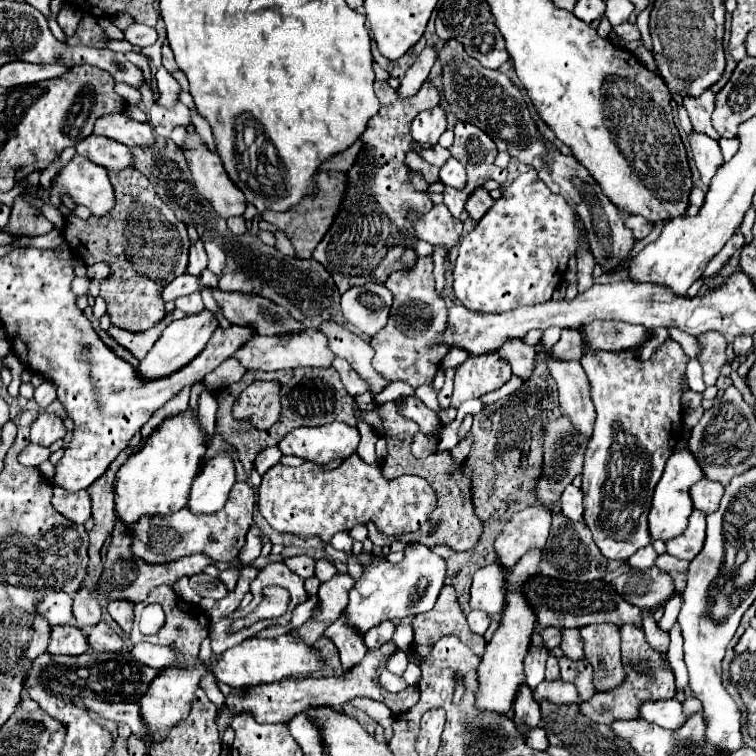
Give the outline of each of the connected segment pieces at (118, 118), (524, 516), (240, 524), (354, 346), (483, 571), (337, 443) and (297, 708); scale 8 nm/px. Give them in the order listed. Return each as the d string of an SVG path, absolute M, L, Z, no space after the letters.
M125 113L99 117L93 133L105 135L127 147L153 147L153 129L147 123L133 121Z
M527 507L515 513L495 539L495 555L501 569L511 571L531 547L543 547L549 537L549 527L551 511L547 507Z
M235 483L225 507L215 515L191 515L183 509L175 515L139 521L139 539L133 539L133 551L147 563L167 563L185 555L203 553L213 563L231 563L245 545L245 535L251 527L255 493L247 483Z
M327 323L327 327L323 327L323 333L329 337L329 347L331 351L349 361L349 365L357 371L357 375L369 385L371 393L381 393L389 381L383 379L373 367L371 367L371 359L373 359L373 347L363 341L357 335L351 335L345 327L337 325L337 323Z
M497 563L481 567L473 575L469 607L481 609L487 615L497 615L503 611L505 603L505 587L503 587L505 571L499 571Z
M333 421L323 427L299 427L277 445L283 455L297 455L323 465L337 457L349 457L359 445L359 431L353 425Z
M391 641L391 643L385 643L379 651L367 651L365 659L359 665L355 665L351 671L343 673L341 677L317 677L317 679L303 679L303 681L283 679L283 681L271 683L271 685L247 687L247 695L243 695L243 699L227 699L225 703L237 711L253 713L255 721L259 721L259 723L285 723L285 721L293 719L295 715L307 713L309 709L315 709L315 707L331 707L331 709L337 707L339 709L343 703L349 703L355 697L369 697L369 699L381 701L395 715L399 715L419 701L420 693L418 688L413 686L408 686L397 694L387 693L385 689L381 689L379 675L387 667L387 661L395 651L397 651L397 645Z

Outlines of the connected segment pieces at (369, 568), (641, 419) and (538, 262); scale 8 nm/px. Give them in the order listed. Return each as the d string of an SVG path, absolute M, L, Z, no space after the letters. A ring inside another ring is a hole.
M355 541L353 553L365 565L365 573L349 591L349 603L345 607L347 625L353 627L357 633L365 635L371 627L383 621L395 621L407 615L419 615L419 613L431 611L443 587L445 569L447 569L445 561L439 555L431 553L425 545L407 545L403 561L393 565L385 559L375 557L373 551L365 553L359 541Z
M673 339L659 345L647 361L637 361L631 353L613 351L599 351L581 359L597 411L583 465L585 523L607 559L627 561L637 549L649 545L647 511L651 495L677 437L681 437L681 395L685 391L683 375L687 363L689 357Z
M531 169L519 175L503 189L503 197L495 201L491 211L473 227L473 231L459 243L459 255L453 269L453 295L471 311L505 313L515 307L535 305L551 299L551 293L567 271L569 255L575 253L579 229L575 227L575 211L567 207L561 195L549 193L549 187Z

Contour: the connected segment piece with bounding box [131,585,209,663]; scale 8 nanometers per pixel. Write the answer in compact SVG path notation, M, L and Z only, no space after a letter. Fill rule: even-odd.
M159 585L159 587L155 587L155 589L147 595L145 601L135 603L133 611L135 611L135 623L133 623L133 631L131 631L131 641L133 641L133 645L135 645L135 643L141 643L141 641L147 641L147 643L153 643L153 645L167 645L167 647L171 647L173 651L177 651L187 663L193 663L193 661L197 659L199 645L201 645L201 641L203 641L203 639L207 637L207 633L209 633L209 617L203 615L203 611L201 611L197 605L185 603L181 597L177 597L171 585ZM149 603L159 603L159 605L163 607L163 611L165 611L167 621L165 621L165 625L161 627L161 631L159 631L157 635L149 635L149 637L147 637L147 635L141 635L141 631L139 631L137 625L139 625L141 609L143 609L145 605L149 605Z

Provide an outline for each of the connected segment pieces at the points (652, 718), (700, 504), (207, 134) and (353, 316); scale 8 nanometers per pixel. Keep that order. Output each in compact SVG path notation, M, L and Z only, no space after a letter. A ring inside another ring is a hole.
M677 699L659 701L659 703L645 703L641 709L641 717L649 723L655 723L665 729L679 729L689 719L683 713L683 705Z
M701 479L695 485L691 485L691 499L693 499L693 509L699 509L703 513L715 513L719 509L719 501L723 497L723 485Z
M191 110L191 118L192 124L195 126L196 132L199 134L203 142L207 145L207 147L209 147L210 151L217 153L213 133L209 123L194 110Z
M379 283L367 287L351 287L341 295L341 311L345 319L365 335L375 335L389 319L391 291Z

